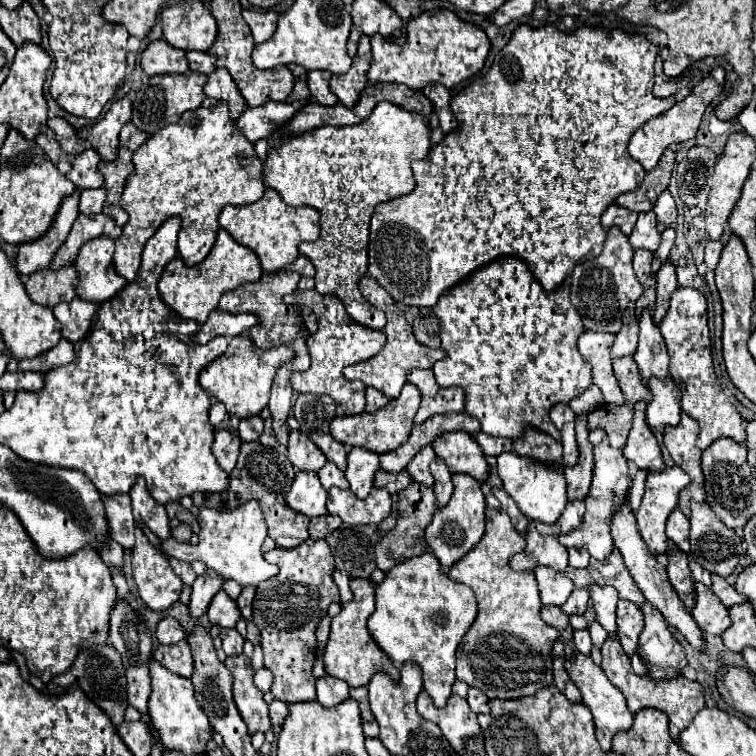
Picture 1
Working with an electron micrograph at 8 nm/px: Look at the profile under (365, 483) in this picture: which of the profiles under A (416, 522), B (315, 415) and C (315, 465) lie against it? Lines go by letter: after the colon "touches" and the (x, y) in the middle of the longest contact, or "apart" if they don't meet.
A: apart
B: touches (346, 459)
C: apart

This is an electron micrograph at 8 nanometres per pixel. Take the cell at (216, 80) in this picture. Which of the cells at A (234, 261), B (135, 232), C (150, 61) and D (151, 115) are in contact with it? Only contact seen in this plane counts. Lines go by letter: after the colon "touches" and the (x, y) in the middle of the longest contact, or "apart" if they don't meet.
A: apart
B: touches (228, 109)
C: apart
D: touches (204, 86)

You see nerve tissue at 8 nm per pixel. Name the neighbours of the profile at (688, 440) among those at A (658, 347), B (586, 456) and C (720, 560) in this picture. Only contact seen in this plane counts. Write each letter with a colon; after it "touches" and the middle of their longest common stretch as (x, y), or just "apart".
A: apart
B: apart
C: touches (689, 505)

